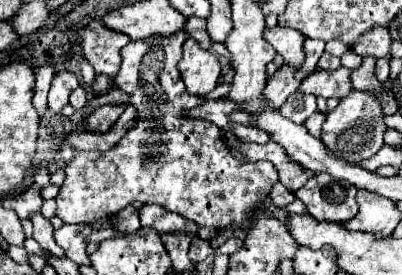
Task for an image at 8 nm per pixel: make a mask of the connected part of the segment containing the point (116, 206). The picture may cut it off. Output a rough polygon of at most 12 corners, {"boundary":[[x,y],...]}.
{"boundary":[[186,33],[130,41],[114,87],[134,127],[82,151],[64,223],[140,201],[244,229],[278,183],[188,111]]}

